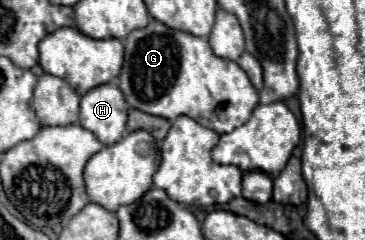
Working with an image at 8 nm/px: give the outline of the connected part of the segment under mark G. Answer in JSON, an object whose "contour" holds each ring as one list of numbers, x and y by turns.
{"contour":[[149,20,145,28,133,30,123,44,125,64,117,84,125,100,141,112,167,120,189,116,201,126,225,134,245,124,259,104,259,94,249,84,245,72,241,72,241,66,215,56,207,38,171,30,157,20]]}

